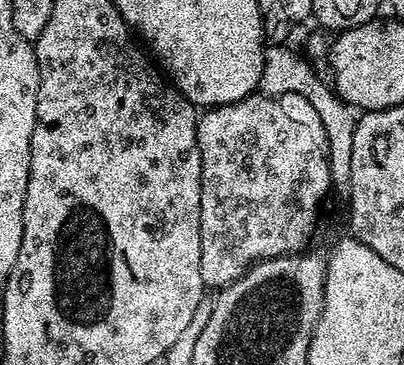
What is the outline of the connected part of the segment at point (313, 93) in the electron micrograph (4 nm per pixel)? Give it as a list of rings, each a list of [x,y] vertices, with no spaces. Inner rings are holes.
[[[273,44],[265,47],[259,91],[263,95],[277,98],[284,98],[295,93],[295,95],[306,98],[306,102],[310,102],[310,106],[318,110],[318,118],[322,118],[322,126],[326,126],[328,165],[332,175],[332,187],[335,195],[348,198],[350,197],[350,150],[354,150],[354,130],[358,112],[352,105],[340,99],[325,81],[324,84],[318,77],[311,76],[308,72],[300,72],[296,76],[296,56],[288,49],[288,46]]]

